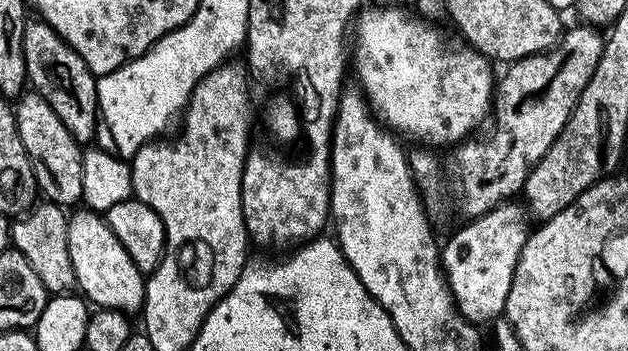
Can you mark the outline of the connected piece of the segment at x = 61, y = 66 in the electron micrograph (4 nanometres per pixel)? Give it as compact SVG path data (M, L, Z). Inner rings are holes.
M41 18L31 19L24 26L24 42L22 43L26 59L25 79L31 80L33 91L46 99L48 106L56 110L56 118L68 126L68 130L79 145L91 143L94 131L100 128L100 113L98 110L98 82L90 67L66 45L65 40L48 26Z

